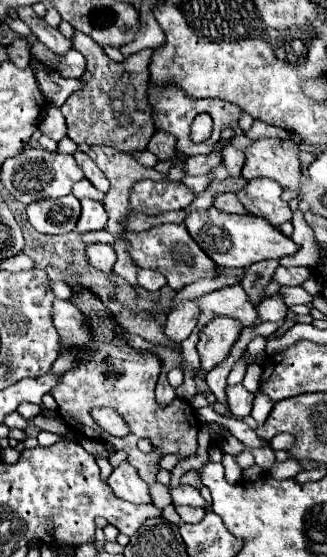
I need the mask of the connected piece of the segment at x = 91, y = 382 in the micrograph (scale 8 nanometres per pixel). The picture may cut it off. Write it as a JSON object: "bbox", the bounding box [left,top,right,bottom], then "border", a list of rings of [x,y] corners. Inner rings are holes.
{"bbox":[51,288,199,484],"border":[[[75,288],[71,302],[77,304],[77,308],[85,314],[87,324],[91,328],[91,342],[85,346],[63,346],[69,348],[69,352],[75,354],[75,368],[65,372],[59,378],[59,384],[53,386],[51,394],[59,404],[61,418],[75,430],[83,432],[81,436],[87,438],[101,438],[107,444],[115,446],[117,450],[127,452],[127,462],[133,464],[139,472],[139,476],[151,484],[157,476],[157,460],[163,454],[181,454],[193,456],[197,450],[197,434],[199,434],[199,418],[195,408],[185,402],[177,400],[169,404],[167,408],[159,408],[155,402],[155,384],[157,376],[161,374],[161,360],[151,352],[139,352],[133,346],[127,344],[125,338],[119,336],[119,322],[109,312],[109,308],[99,300],[91,290],[87,288]],[[93,408],[113,408],[129,426],[129,434],[123,438],[101,434],[105,432],[91,416]],[[149,438],[155,446],[155,452],[151,456],[145,456],[137,450],[137,440]]]}

